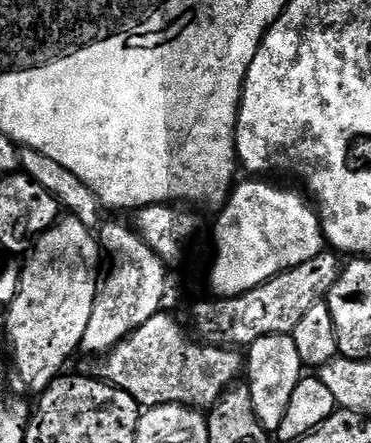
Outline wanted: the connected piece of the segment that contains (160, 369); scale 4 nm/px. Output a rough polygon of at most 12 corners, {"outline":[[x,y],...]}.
{"outline":[[154,314],[94,373],[143,408],[210,408],[244,355]]}

